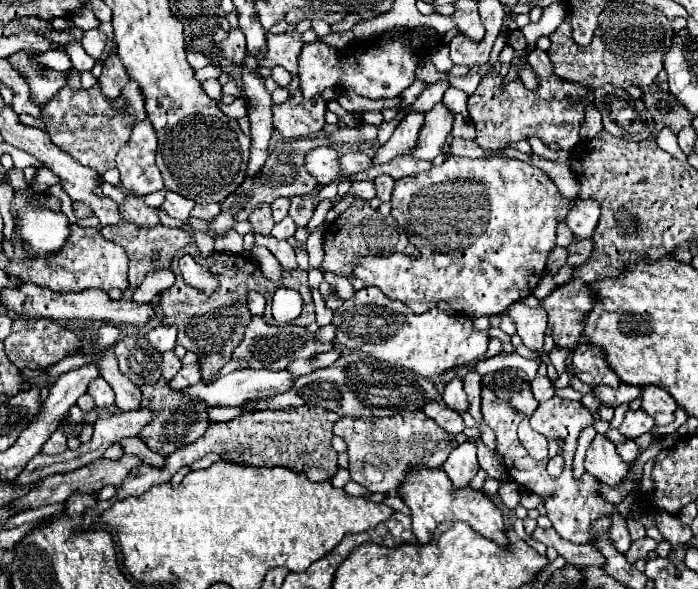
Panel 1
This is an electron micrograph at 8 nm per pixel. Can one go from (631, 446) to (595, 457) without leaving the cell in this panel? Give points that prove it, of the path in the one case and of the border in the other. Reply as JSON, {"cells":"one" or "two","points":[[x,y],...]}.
{"cells":"two","points":[[617,447],[620,458],[622,458],[622,460],[624,460],[626,464],[631,465]]}

